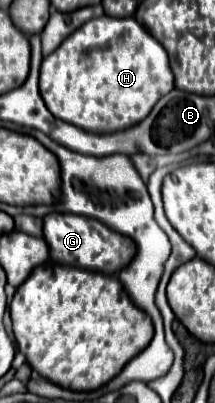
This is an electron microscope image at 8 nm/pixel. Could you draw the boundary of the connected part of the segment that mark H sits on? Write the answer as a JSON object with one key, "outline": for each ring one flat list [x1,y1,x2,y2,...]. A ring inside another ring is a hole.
{"outline":[[96,17,76,29,54,53,44,57,40,69,40,95,50,109,50,113,66,123,72,123,90,133,112,133,122,131,140,123,156,105,156,101,174,89,174,75,168,65,168,55,164,47,136,23,134,17,116,19,116,17],[156,57,156,63,150,69,150,59]]}

